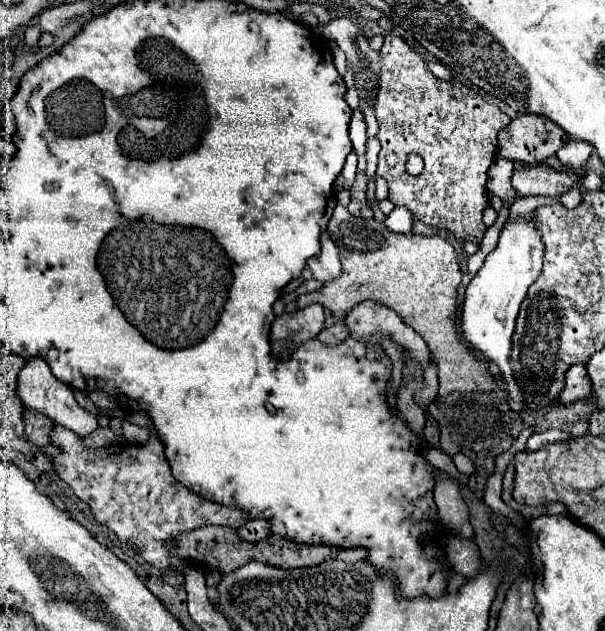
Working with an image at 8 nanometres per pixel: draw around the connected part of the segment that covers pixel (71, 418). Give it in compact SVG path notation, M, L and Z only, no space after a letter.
M36 357L36 359L28 359L26 367L24 367L24 369L20 371L20 375L18 375L16 395L18 395L18 399L22 401L24 407L34 409L34 411L50 417L56 425L62 425L62 427L74 431L74 433L80 435L80 437L88 437L88 435L98 427L96 417L94 417L92 413L84 411L84 409L76 403L72 389L70 389L68 385L60 383L60 381L52 375L52 371L50 371L50 367L44 363L44 359L38 359L38 357Z

